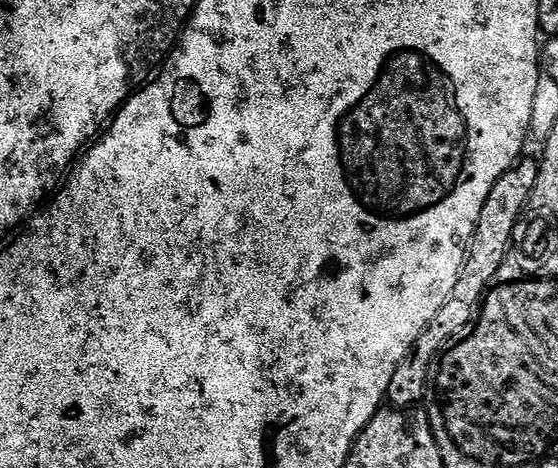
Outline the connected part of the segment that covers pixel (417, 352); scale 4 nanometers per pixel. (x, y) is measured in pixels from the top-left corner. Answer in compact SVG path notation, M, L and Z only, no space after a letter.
M519 160L517 165L502 176L488 191L488 199L484 199L484 211L480 211L480 219L474 228L474 234L466 254L466 266L456 279L456 287L452 287L452 295L440 311L436 311L436 319L416 339L416 343L408 351L408 355L396 367L396 375L392 375L392 383L388 383L386 401L393 408L408 409L418 407L425 402L426 390L430 388L430 374L437 362L438 354L450 344L453 337L464 331L464 327L474 324L478 310L482 308L482 298L490 289L492 279L496 279L496 271L504 267L504 259L516 236L516 230L525 214L530 196L536 187L539 162Z

